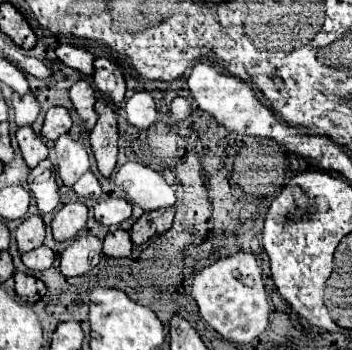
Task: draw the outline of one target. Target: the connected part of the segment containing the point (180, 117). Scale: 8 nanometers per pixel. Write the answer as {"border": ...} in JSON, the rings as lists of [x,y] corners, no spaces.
{"border":[[[176,97],[176,99],[172,101],[172,105],[170,105],[170,113],[174,115],[176,121],[184,121],[184,119],[192,113],[192,109],[190,109],[190,99],[186,99],[186,97]]]}

